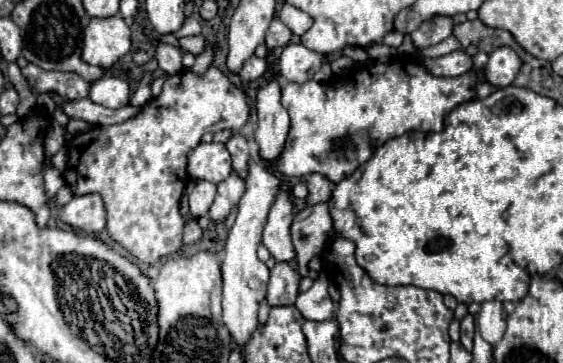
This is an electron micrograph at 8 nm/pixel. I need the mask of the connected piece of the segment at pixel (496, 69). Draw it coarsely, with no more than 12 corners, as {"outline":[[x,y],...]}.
{"outline":[[510,47],[490,53],[486,79],[496,87],[512,85],[520,57]]}

